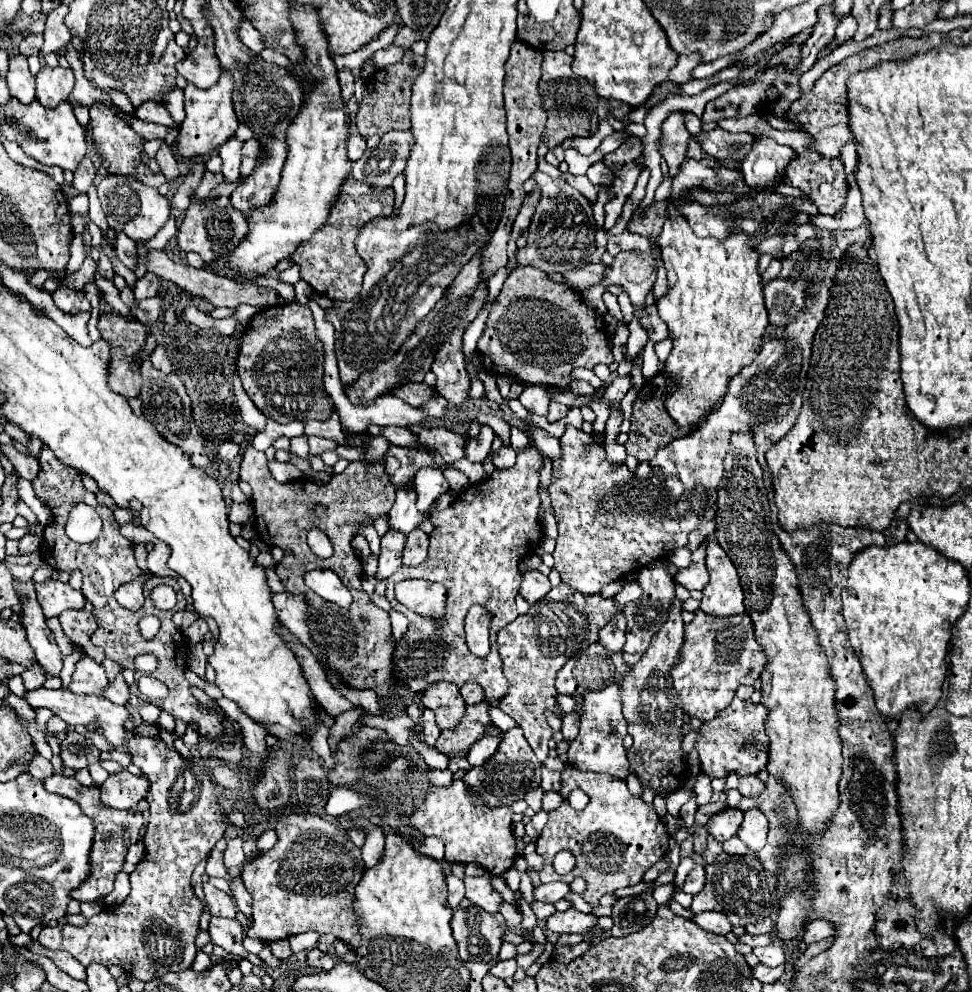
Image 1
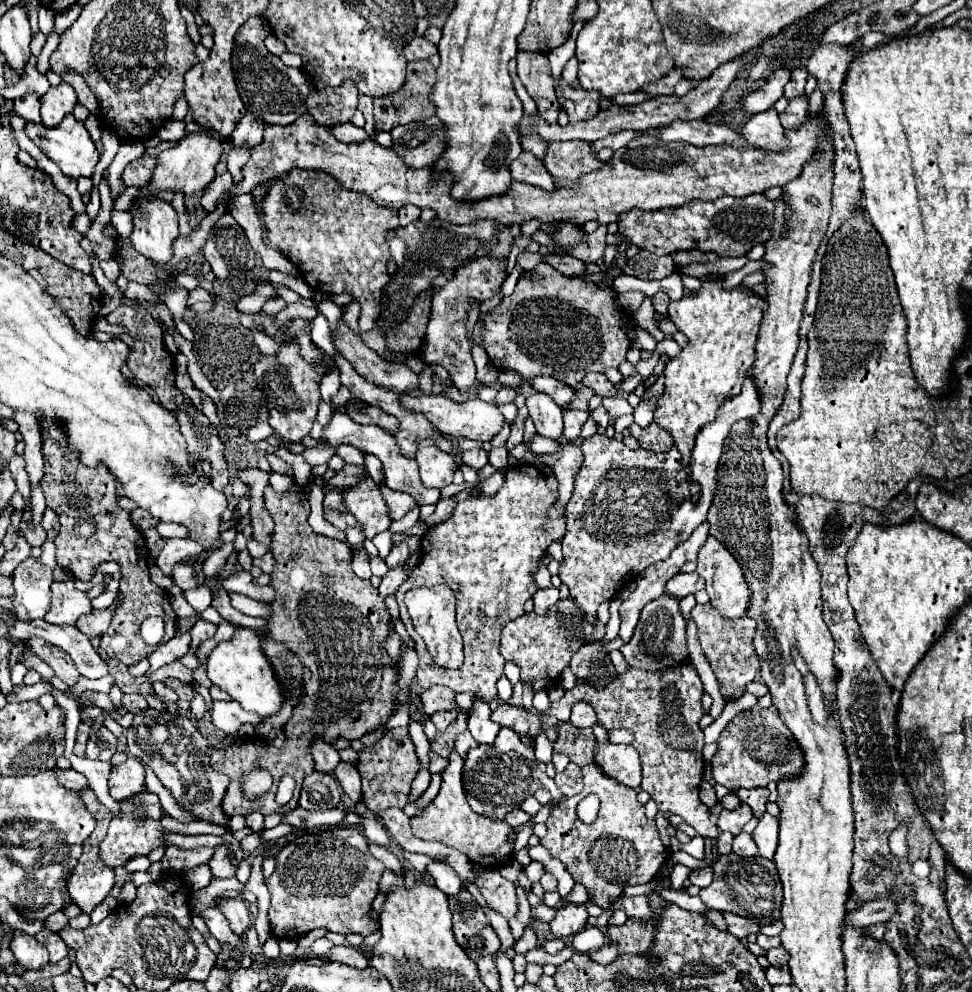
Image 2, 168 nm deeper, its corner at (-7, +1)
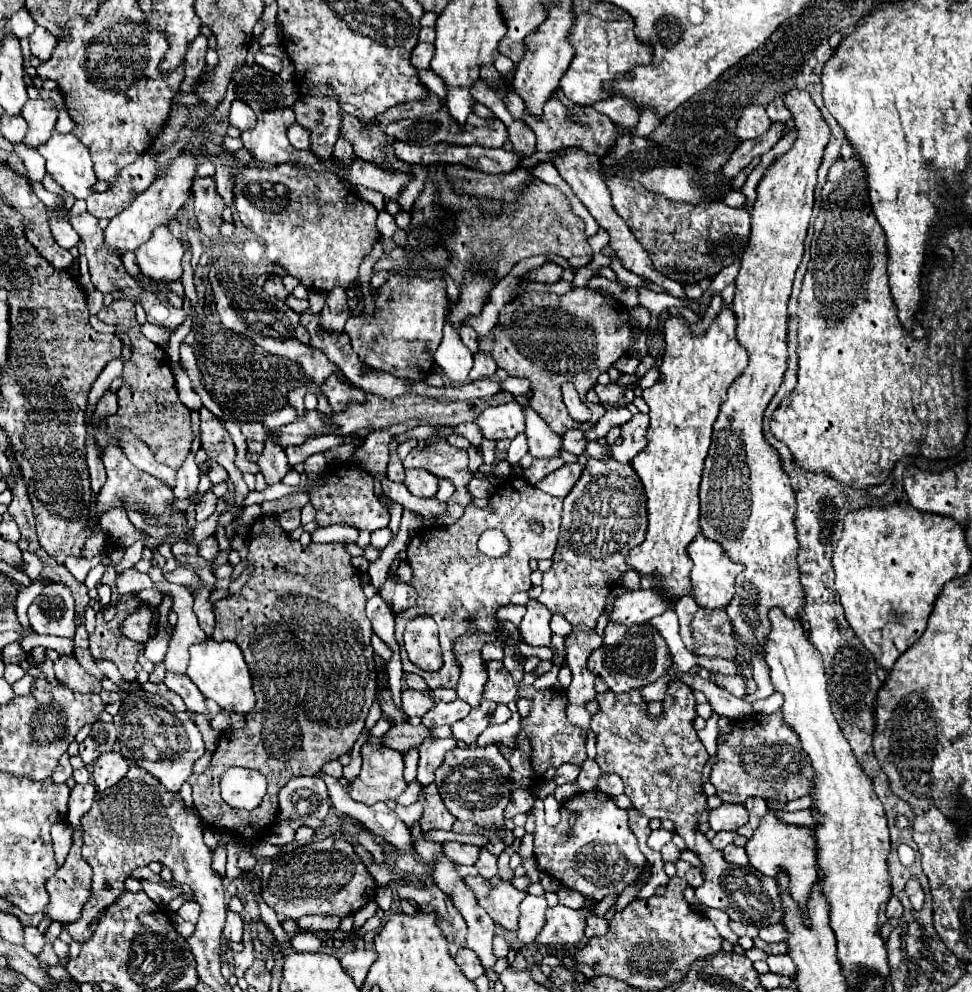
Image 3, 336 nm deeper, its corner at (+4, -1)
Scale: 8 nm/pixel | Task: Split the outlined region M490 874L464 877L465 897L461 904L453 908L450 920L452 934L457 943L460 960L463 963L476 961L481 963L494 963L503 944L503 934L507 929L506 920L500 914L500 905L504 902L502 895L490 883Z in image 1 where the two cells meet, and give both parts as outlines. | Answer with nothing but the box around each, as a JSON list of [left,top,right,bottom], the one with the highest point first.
[[464,874,504,916],[450,896,506,963]]

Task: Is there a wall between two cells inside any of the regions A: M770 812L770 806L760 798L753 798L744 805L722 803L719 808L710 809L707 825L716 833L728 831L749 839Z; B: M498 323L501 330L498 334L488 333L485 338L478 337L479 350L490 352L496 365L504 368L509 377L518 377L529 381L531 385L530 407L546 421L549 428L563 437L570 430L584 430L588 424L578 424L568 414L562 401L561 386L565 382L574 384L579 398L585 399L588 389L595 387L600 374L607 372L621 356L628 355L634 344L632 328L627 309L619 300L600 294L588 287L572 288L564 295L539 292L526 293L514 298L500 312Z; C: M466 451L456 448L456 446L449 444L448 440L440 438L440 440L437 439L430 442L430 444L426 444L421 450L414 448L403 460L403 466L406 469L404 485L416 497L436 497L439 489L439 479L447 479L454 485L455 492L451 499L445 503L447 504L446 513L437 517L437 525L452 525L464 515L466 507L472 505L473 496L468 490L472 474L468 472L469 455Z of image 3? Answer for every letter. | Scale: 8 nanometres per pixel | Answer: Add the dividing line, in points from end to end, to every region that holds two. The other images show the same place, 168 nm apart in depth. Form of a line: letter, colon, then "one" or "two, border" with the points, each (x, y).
A: two, border (744, 805), (748, 819), (737, 832)
B: one
C: two, border (406, 469), (412, 467), (426, 469), (438, 479)

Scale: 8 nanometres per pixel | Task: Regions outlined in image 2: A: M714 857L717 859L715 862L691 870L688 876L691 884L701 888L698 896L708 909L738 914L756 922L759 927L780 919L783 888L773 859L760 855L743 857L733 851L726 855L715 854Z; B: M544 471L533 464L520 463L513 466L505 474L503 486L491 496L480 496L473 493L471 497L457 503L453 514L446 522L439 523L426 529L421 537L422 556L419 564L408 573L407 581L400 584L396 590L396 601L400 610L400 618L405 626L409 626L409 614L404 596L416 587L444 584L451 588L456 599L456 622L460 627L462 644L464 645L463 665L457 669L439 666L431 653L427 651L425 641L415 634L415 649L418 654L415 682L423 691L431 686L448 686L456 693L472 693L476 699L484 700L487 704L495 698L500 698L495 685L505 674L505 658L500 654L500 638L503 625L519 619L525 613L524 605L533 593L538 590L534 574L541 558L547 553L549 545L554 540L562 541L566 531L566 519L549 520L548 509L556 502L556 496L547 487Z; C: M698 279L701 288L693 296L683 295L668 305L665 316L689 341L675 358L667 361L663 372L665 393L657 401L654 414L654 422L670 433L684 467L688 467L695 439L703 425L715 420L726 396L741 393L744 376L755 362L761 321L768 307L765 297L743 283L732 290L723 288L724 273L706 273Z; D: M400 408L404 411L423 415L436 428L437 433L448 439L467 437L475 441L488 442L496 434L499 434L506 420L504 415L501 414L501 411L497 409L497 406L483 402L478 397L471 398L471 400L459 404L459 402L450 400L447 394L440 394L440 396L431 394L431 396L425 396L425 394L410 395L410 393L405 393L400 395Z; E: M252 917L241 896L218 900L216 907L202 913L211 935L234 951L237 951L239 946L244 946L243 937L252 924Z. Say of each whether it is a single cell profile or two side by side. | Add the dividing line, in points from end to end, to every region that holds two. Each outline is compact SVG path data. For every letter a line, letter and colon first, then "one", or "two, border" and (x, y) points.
A: two, border (711, 863), (713, 870), (712, 880), (701, 889)
B: one
C: one
D: one
E: two, border (216, 906), (229, 923), (229, 926), (239, 935), (243, 936)

